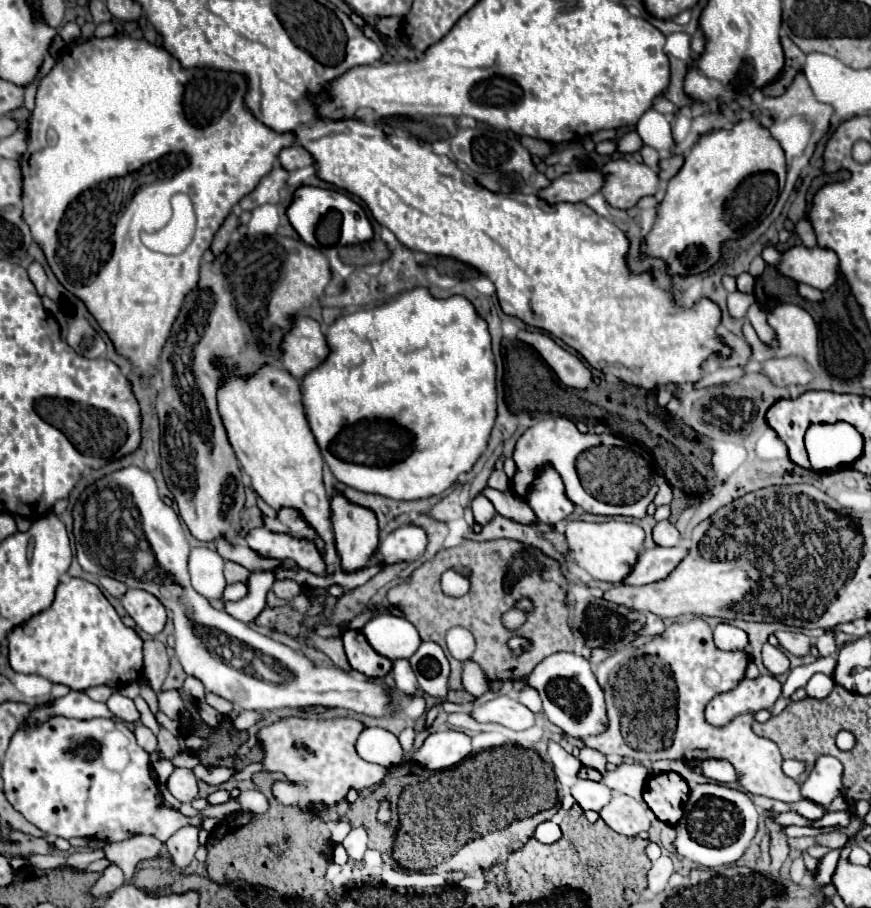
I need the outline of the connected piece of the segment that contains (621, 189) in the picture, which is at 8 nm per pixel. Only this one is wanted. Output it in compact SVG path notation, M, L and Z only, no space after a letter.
M618 159L606 163L602 171L606 173L602 193L606 201L618 209L632 209L642 197L654 195L658 189L658 175L644 163Z

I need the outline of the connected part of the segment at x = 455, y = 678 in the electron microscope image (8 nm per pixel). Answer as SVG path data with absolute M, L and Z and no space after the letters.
M448 653L448 661L450 661L448 685L450 685L450 689L458 691L458 689L462 689L462 661L456 661L450 653Z

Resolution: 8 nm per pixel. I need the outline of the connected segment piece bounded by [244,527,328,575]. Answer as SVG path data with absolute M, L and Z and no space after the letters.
M258 527L246 533L246 543L260 557L268 559L294 559L302 569L314 575L328 575L326 563L314 543L308 539L296 539L286 533L272 533L268 527Z

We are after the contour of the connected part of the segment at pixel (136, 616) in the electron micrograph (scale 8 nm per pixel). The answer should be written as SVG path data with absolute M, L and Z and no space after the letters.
M128 589L122 595L120 603L142 631L158 635L164 629L168 613L166 607L152 593L140 589Z

